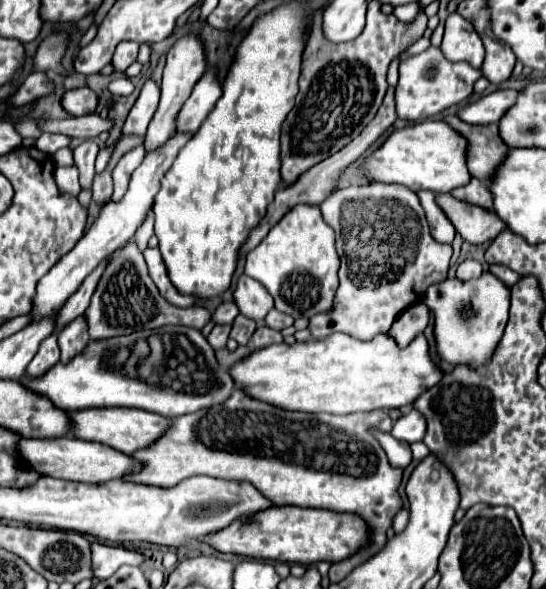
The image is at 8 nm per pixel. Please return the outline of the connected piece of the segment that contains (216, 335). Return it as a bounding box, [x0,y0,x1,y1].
[207,326,231,350]

